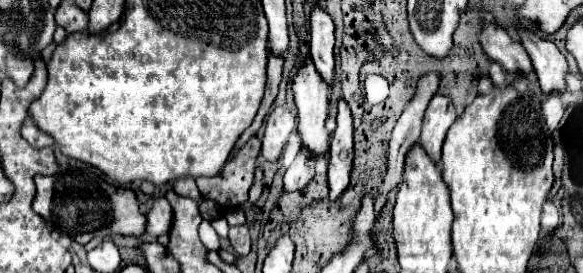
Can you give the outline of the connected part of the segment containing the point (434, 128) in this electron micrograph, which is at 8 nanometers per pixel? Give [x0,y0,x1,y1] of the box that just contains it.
[420,95,456,165]

